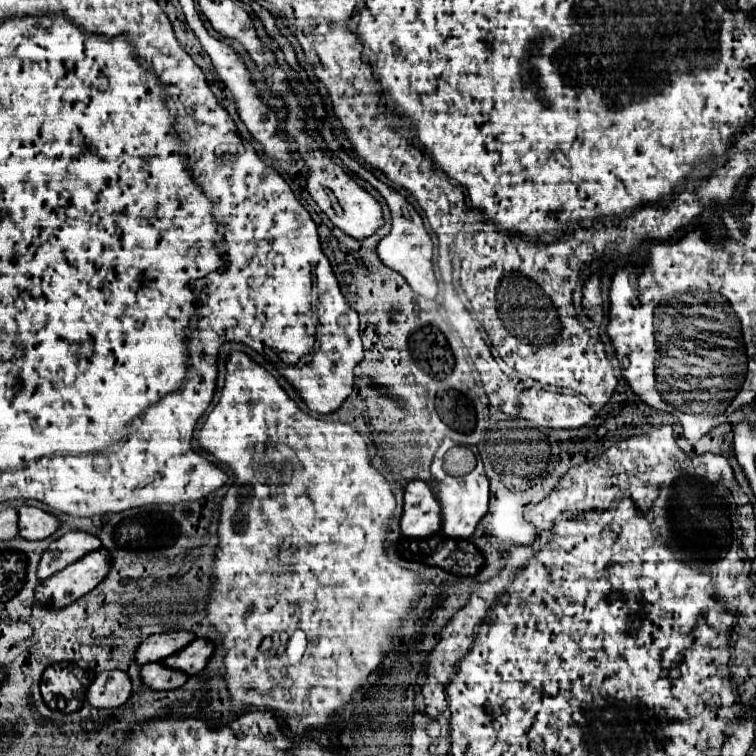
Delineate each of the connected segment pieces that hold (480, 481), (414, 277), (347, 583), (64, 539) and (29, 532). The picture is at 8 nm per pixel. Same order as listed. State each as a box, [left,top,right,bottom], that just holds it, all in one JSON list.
[[432,461,488,537],[336,147,438,299],[200,351,418,735],[38,531,102,581],[18,507,60,541]]

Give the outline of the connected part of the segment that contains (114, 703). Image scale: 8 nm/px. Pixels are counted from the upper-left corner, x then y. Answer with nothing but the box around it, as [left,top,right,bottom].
[88,671,132,707]

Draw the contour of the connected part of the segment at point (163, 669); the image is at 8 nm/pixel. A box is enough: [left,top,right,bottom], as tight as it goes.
[142,663,188,689]

